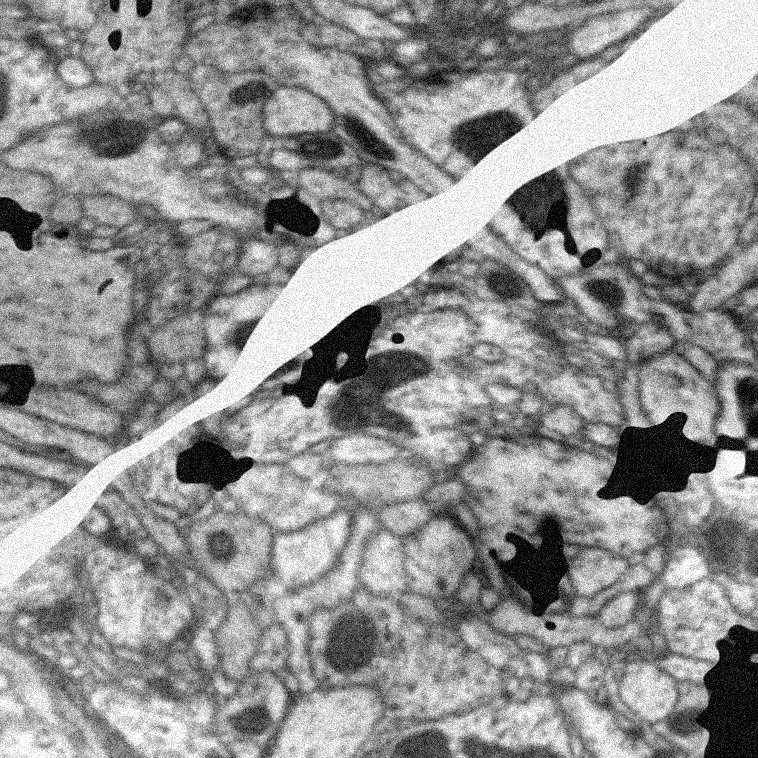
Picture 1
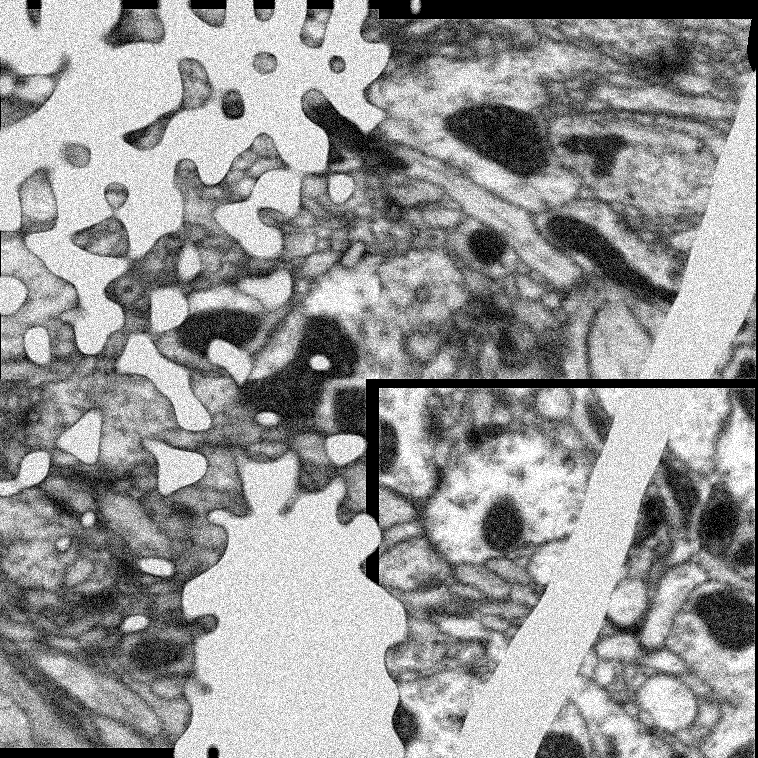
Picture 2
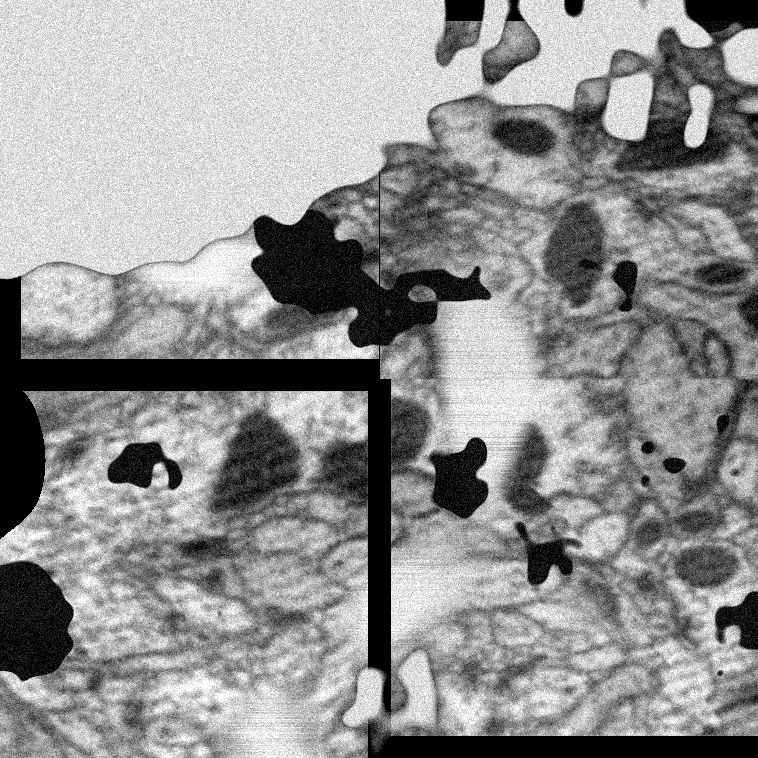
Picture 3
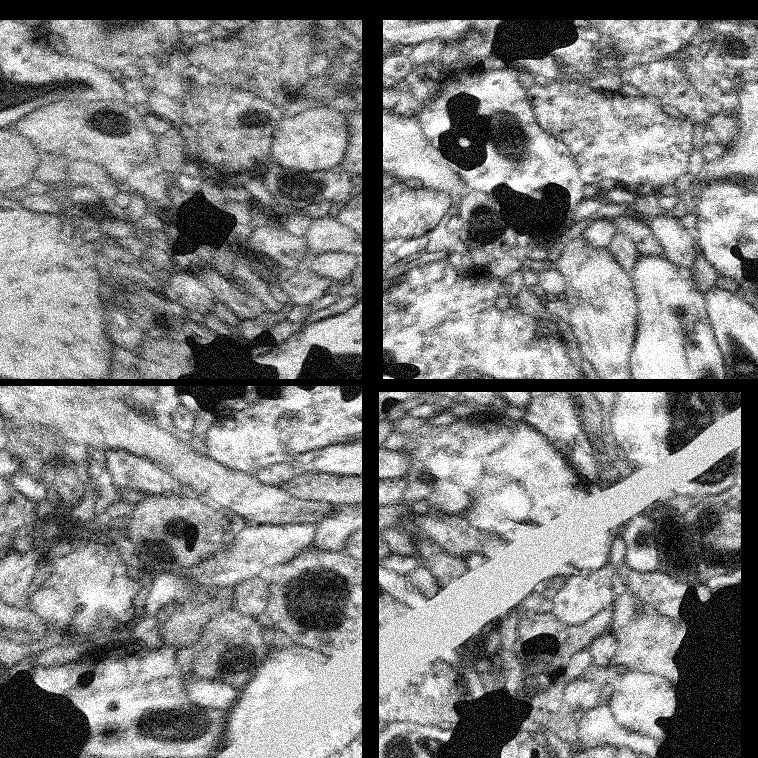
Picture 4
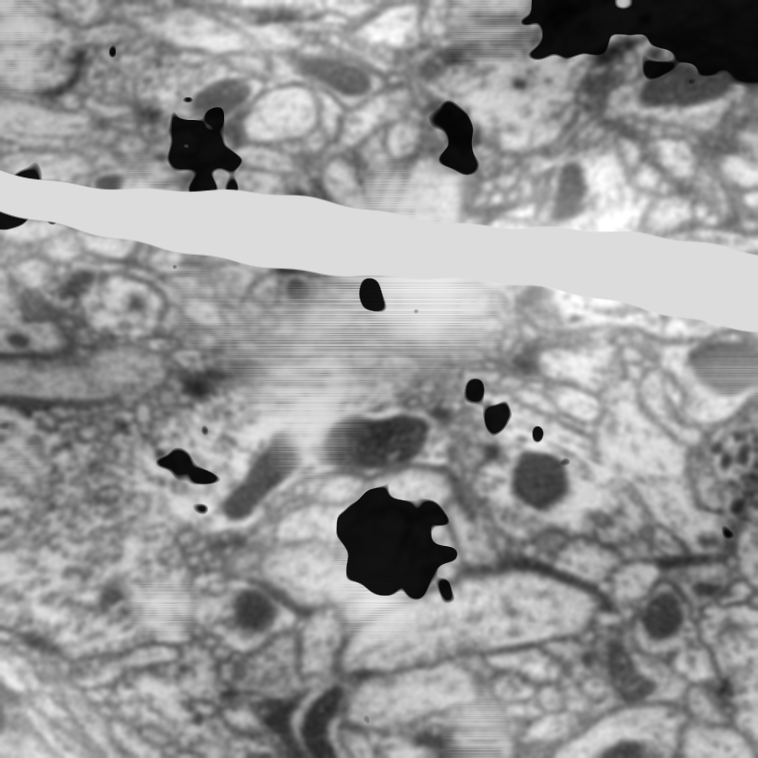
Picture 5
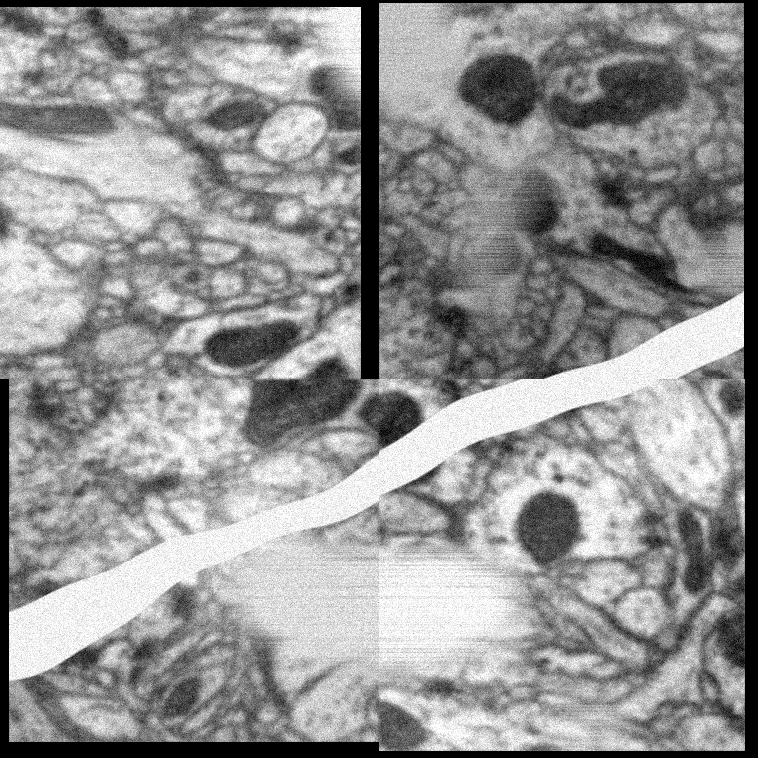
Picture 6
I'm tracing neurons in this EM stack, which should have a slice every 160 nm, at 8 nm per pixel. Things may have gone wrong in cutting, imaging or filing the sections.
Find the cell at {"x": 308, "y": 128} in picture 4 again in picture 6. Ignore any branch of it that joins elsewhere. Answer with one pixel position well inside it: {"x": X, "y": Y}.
{"x": 288, "y": 134}

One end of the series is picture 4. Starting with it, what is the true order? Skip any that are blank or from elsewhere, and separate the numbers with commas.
4, 1, 2, 6, 3, 5

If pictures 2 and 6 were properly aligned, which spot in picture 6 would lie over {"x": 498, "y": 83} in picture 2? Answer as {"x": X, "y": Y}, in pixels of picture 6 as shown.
{"x": 498, "y": 32}

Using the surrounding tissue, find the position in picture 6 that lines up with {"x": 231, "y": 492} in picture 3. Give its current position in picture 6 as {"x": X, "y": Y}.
{"x": 243, "y": 431}

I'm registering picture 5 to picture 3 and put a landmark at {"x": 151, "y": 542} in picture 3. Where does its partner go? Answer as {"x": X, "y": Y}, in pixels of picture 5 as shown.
{"x": 185, "y": 530}

